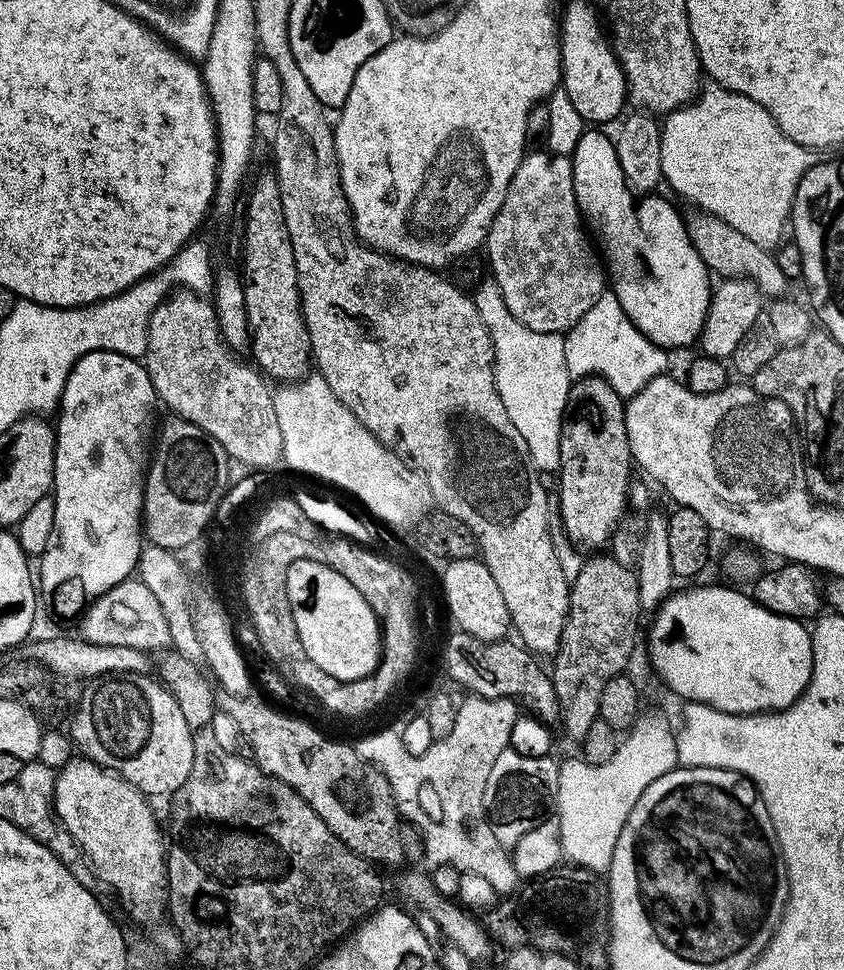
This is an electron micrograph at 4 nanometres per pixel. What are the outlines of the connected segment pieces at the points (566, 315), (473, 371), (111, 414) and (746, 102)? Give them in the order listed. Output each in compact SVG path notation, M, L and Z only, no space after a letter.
M534 150L521 160L506 198L488 229L484 250L488 252L491 273L500 288L509 312L522 324L540 333L566 334L584 319L587 310L606 290L606 272L589 240L576 202L572 161L549 150Z
M308 116L308 132L312 132L312 144L316 144L316 152L320 152L320 172L316 172L316 176L308 180L308 204L288 204L285 218L286 224L292 224L289 236L290 242L293 243L294 262L297 263L301 313L312 343L311 359L316 368L320 367L317 368L319 375L326 378L326 382L334 390L337 398L360 419L362 426L366 426L366 430L374 433L376 439L381 442L397 440L400 443L399 451L422 473L426 491L432 495L435 507L439 511L458 518L458 522L465 524L472 532L483 564L490 570L494 582L498 582L498 590L502 590L502 598L506 598L508 618L514 632L520 635L517 636L519 643L537 657L551 657L559 650L563 626L567 622L570 584L566 580L566 575L562 574L562 567L559 566L554 542L551 541L548 529L549 489L547 492L540 485L541 477L532 465L526 441L510 420L506 407L502 404L502 398L499 397L498 386L495 385L494 346L491 345L490 334L487 333L486 326L483 325L482 318L479 317L478 310L475 308L473 297L468 294L464 296L462 289L455 288L448 280L443 280L440 277L443 275L439 271L431 268L417 268L405 264L402 260L394 260L361 242L352 227L348 203L340 188L340 173L336 171L336 147L332 145L332 140L324 140L324 136L320 136L320 120L316 120L316 116Z
M110 350L87 352L82 358L76 360L76 364L66 378L64 393L60 395L58 405L60 417L54 420L56 453L54 454L54 478L52 479L52 491L50 493L54 502L54 526L53 530L50 531L50 538L46 543L44 552L38 556L38 562L40 562L40 574L38 570L39 595L42 597L43 603L45 600L60 616L79 617L97 596L106 594L112 587L118 586L123 580L129 579L137 571L142 551L144 480L150 461L150 441L154 436L154 428L152 432L152 411L155 408L158 408L158 401L154 390L154 382L150 382L150 374L144 369L143 363L135 356L118 354Z
M715 82L705 83L692 103L667 113L662 120L660 137L662 138L662 174L664 175L663 183L665 185L669 184L682 199L689 200L694 207L700 208L696 210L710 216L717 216L722 222L732 226L734 230L738 230L741 234L746 234L746 238L750 238L750 242L758 242L758 246L772 250L781 243L782 237L780 235L783 232L785 235L786 229L790 224L792 203L796 197L798 182L806 174L808 168L812 168L818 163L818 156L815 151L804 148L798 142L786 138L786 134L782 134L782 130L774 122L774 118L766 109L758 106L758 102L754 102L748 96L732 92L730 89L724 88Z

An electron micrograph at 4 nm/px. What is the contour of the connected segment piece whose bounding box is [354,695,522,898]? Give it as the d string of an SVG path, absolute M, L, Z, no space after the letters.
M469 695L467 699L459 701L454 730L450 730L446 738L433 740L420 757L407 752L401 733L396 730L364 736L355 741L354 747L360 757L386 774L401 817L421 833L424 860L430 862L429 865L452 864L461 872L482 874L496 893L508 898L521 887L522 877L518 870L514 870L509 849L498 841L490 826L485 809L485 790L486 778L490 778L498 754L502 754L511 742L518 704L511 698L491 700Z

